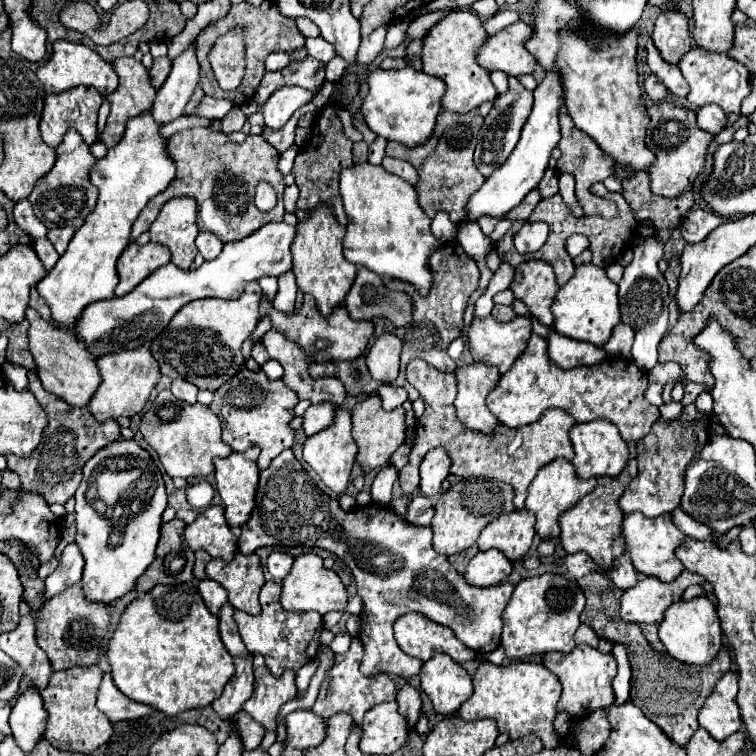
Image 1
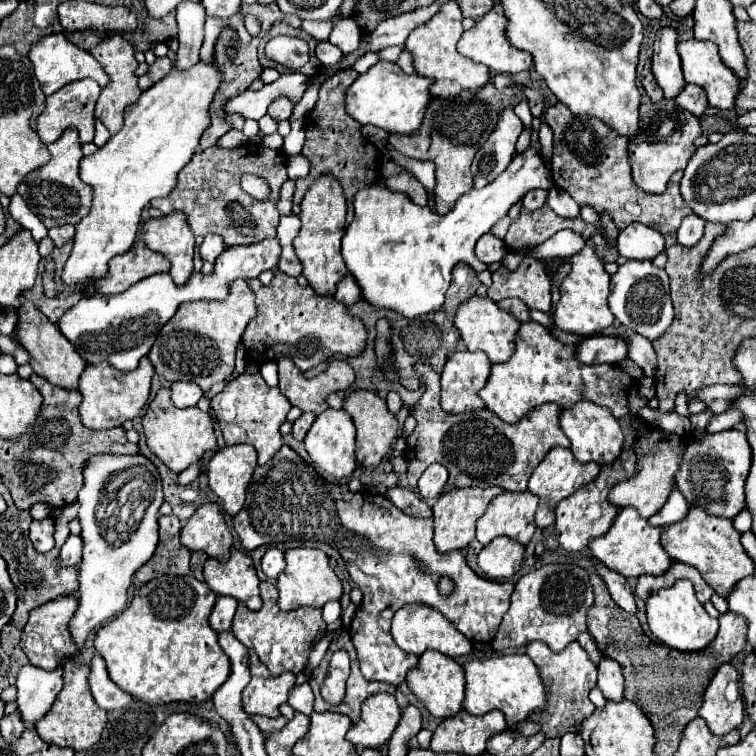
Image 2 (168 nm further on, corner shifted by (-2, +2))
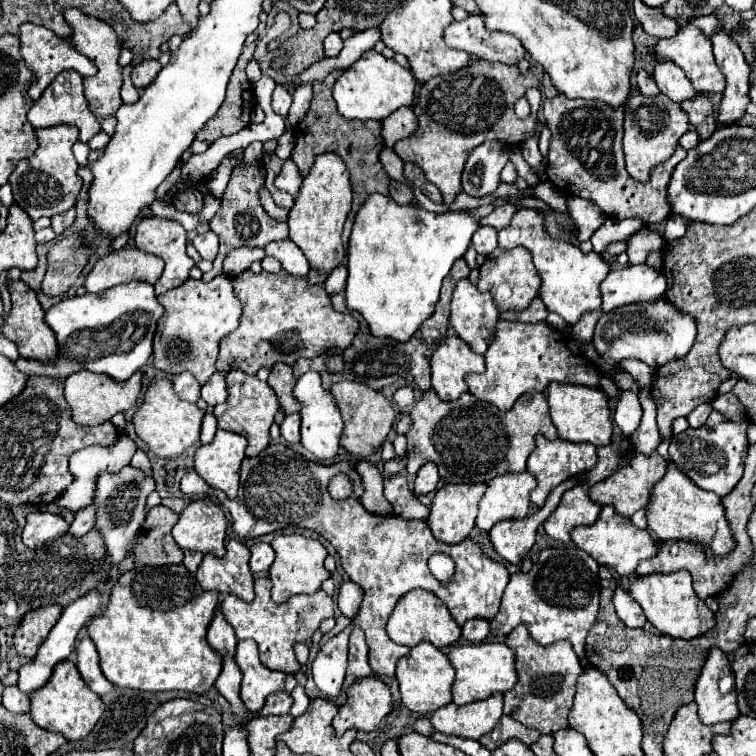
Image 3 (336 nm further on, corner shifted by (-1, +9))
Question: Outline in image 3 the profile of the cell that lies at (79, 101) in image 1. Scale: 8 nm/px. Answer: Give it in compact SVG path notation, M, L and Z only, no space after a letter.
M63 71L61 75L57 75L51 85L43 91L43 95L33 103L33 107L27 113L29 123L35 129L43 129L43 127L53 127L53 125L75 125L79 129L79 141L87 143L93 135L97 135L101 131L99 119L91 113L85 97L83 97L83 77L75 71Z

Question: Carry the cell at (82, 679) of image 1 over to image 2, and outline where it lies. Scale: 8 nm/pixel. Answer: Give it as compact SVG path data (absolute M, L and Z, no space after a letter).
M64 662L64 688L60 690L56 702L48 710L48 714L36 724L40 738L48 744L68 746L74 750L88 750L100 740L100 734L106 726L106 712L92 702L92 694L88 690L88 666L78 662Z

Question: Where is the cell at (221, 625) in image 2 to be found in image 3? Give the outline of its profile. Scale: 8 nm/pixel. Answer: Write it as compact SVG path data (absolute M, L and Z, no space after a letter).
M217 611L209 633L207 633L207 641L209 645L219 653L219 657L233 657L235 655L235 645L237 645L237 637L231 629L231 625L225 621L225 617L221 615L221 611Z

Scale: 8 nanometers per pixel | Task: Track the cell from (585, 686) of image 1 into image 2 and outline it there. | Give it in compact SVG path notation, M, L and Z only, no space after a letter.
M532 642L526 646L526 654L538 666L548 696L546 708L532 714L530 720L542 722L542 732L546 734L546 738L562 738L568 732L578 732L584 718L588 718L588 714L596 710L594 704L588 700L588 694L596 686L598 666L588 658L588 652L578 642L570 642L564 652L554 652L544 646L544 642Z

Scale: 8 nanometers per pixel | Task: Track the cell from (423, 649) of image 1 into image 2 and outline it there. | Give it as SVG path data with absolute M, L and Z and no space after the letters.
M406 604L402 606L394 618L392 618L392 638L394 642L408 654L416 654L420 656L424 650L438 650L450 658L460 658L460 656L468 656L474 646L468 638L464 638L446 618L442 618L442 614L430 606L424 604Z

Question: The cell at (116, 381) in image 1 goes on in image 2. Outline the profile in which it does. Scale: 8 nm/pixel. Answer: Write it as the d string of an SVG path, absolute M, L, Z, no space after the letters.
M142 358L138 368L130 370L128 374L120 374L120 370L108 364L86 366L86 370L80 376L80 394L82 394L80 418L84 426L92 430L102 430L102 428L122 426L126 420L136 418L148 402L152 376L154 376L154 366L150 364L148 358Z

